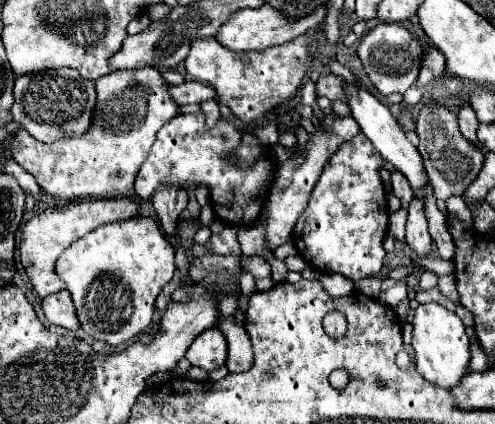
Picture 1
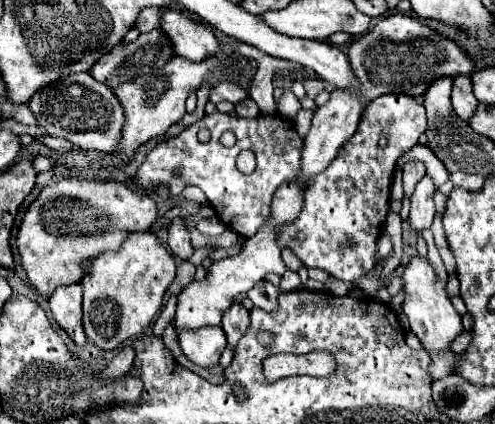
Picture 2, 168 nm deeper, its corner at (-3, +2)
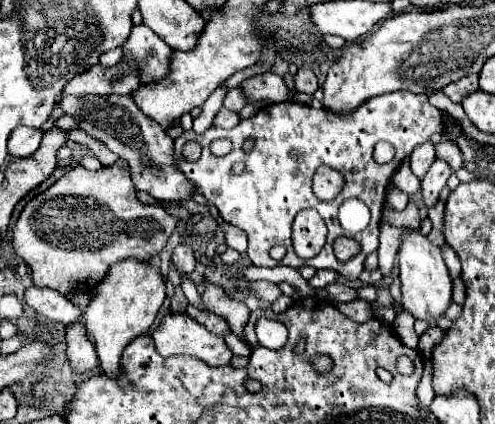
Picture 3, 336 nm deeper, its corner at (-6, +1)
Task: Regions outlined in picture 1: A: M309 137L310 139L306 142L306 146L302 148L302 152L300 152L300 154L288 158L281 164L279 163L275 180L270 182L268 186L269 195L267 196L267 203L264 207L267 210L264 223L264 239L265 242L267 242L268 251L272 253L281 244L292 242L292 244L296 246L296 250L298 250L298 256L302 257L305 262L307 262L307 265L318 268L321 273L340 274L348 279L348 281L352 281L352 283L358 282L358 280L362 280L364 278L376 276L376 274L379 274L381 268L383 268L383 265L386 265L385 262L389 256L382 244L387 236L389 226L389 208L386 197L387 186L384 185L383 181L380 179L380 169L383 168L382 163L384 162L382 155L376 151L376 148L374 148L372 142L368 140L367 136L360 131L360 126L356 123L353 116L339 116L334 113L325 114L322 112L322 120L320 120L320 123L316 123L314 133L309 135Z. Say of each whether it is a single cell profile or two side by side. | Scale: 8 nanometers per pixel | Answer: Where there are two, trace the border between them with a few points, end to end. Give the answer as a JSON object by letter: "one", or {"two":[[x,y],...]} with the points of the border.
{"A":{"two":[[361,131],[352,140],[346,141],[324,165],[304,209],[294,224],[291,241]]}}

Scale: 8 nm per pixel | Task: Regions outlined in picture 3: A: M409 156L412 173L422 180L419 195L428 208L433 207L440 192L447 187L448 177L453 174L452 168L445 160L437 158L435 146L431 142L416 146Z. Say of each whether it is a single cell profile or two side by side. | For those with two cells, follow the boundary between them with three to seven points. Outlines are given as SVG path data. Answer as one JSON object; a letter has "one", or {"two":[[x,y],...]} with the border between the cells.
{"A":{"two":[[437,158],[431,163],[422,179]]}}

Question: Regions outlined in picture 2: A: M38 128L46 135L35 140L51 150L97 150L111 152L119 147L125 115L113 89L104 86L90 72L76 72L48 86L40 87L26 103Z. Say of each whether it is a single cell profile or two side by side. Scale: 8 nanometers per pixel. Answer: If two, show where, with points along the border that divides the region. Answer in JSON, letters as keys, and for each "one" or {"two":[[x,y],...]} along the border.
{"A":{"two":[[46,135],[64,137],[77,147],[83,149]]}}

